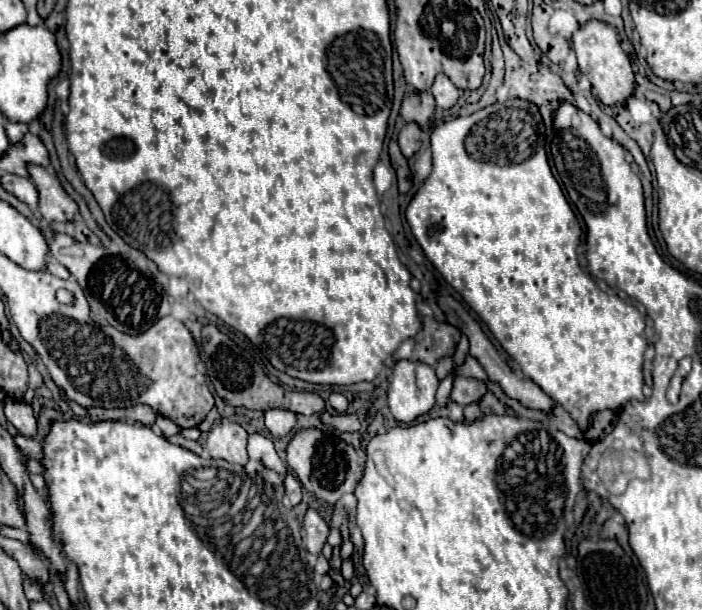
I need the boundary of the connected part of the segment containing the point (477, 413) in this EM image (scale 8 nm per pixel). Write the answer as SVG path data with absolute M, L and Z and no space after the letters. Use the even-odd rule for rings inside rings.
M479 401L465 405L465 411L463 411L463 421L465 421L465 423L473 423L473 421L477 421L477 419L481 419L481 417L485 417L485 413L481 411Z

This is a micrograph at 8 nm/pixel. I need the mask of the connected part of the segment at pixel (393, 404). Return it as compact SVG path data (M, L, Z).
M403 359L395 365L389 383L389 411L399 423L409 425L433 409L437 387L439 381L433 367Z

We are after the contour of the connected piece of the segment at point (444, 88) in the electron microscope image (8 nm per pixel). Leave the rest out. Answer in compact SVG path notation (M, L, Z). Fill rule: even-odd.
M437 75L437 77L435 77L435 83L433 83L433 87L431 87L431 93L433 93L435 101L437 101L437 107L445 111L445 109L451 109L451 107L457 103L461 91L449 81L449 77Z

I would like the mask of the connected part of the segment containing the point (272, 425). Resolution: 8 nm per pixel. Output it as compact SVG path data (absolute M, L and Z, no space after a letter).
M269 409L265 411L265 427L271 435L287 435L295 427L295 415L285 409Z

